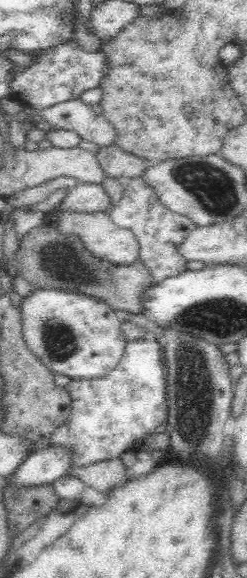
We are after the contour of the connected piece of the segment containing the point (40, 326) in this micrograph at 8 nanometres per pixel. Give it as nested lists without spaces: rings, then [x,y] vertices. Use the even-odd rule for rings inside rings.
[[[34,289],[19,306],[22,333],[28,349],[54,374],[73,379],[96,379],[114,369],[123,356],[126,336],[121,328],[121,316],[101,299],[80,293]]]

